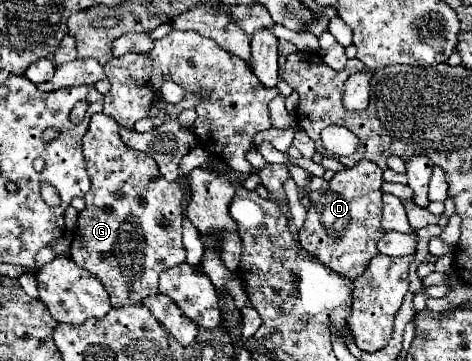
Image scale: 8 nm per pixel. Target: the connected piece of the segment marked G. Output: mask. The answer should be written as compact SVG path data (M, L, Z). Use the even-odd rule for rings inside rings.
M95 113L91 117L89 131L83 137L83 153L91 189L83 197L85 209L79 213L77 231L71 241L71 259L103 283L113 307L141 305L143 297L157 293L161 271L185 263L185 249L181 243L183 191L175 181L163 179L157 163L147 153L135 153L135 149L127 147L119 135L117 121L105 113Z

